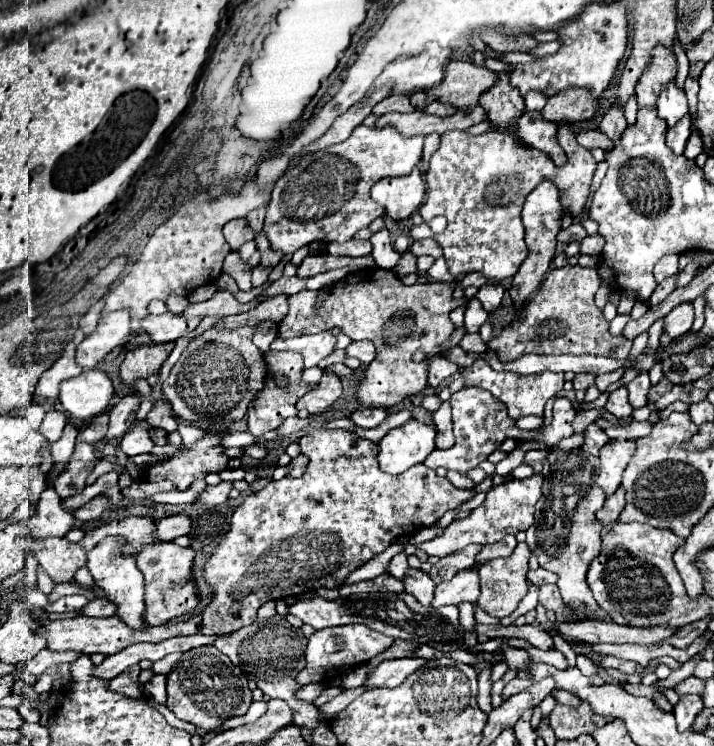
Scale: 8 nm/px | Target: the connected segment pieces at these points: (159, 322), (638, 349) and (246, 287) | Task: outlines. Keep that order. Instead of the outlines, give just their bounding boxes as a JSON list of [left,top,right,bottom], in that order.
[[142,313,198,343],[628,333,648,361],[223,252,253,292]]

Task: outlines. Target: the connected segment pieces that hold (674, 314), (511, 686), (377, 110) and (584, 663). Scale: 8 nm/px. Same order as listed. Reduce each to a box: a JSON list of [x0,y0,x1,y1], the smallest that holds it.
[[664,303,694,339],[502,675,532,701],[372,95,416,117],[578,655,598,677]]

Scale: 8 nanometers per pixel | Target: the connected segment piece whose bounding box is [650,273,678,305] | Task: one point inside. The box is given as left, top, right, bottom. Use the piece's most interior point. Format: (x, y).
(668, 285)

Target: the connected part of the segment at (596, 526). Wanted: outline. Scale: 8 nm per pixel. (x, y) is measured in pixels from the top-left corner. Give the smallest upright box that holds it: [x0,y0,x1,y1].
[526,449,608,621]

